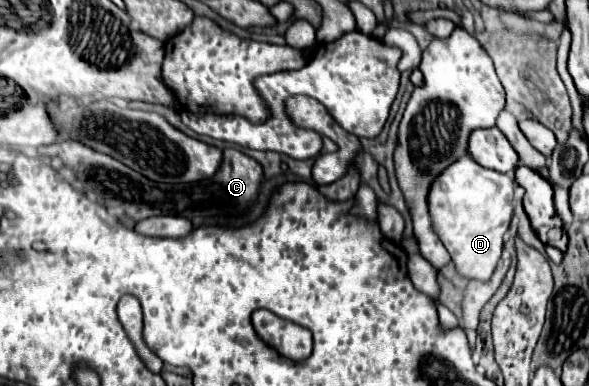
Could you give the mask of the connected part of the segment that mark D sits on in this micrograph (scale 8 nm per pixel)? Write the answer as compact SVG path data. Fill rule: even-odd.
M461 158L441 174L429 192L433 228L453 258L455 270L469 280L487 282L501 260L503 236L513 216L515 176L479 166L473 158Z

